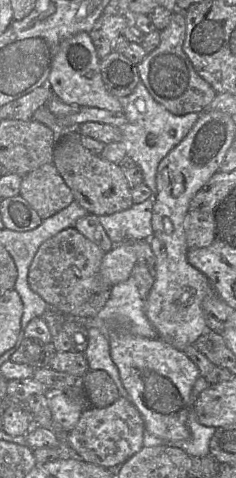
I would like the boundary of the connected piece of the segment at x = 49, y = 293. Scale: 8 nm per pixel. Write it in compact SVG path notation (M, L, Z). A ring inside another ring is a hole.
M66 228L53 237L47 239L44 241L38 248L31 264L29 267L29 273L28 273L28 284L32 291L37 293L44 301L49 305L50 308L55 309L61 313L67 314L67 315L73 315L76 318L80 318L82 320L93 320L95 316L98 314L98 312L103 308L105 303L110 297L110 289L112 286L106 284L101 275L100 275L100 265L102 258L104 257L105 252L97 246L95 243L87 239L84 235L82 235L78 230L75 228Z

